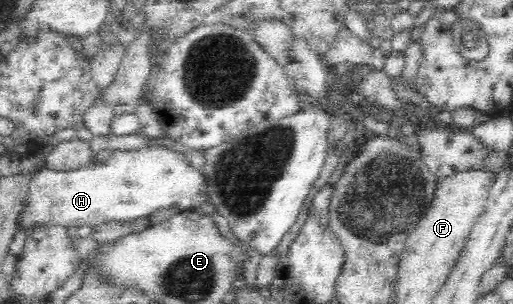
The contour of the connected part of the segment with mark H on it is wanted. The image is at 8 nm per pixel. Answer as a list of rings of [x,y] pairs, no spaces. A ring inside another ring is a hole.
[[[153,138],[151,144],[139,146],[139,150],[114,150],[112,157],[102,165],[92,163],[81,169],[56,171],[44,166],[33,172],[28,179],[28,193],[26,194],[26,207],[21,211],[17,224],[26,234],[29,229],[37,227],[43,222],[59,224],[65,227],[92,227],[107,224],[107,222],[127,222],[136,218],[149,217],[161,208],[177,207],[180,211],[191,211],[207,204],[210,200],[206,192],[206,180],[202,169],[195,168],[179,150],[171,150],[168,146],[157,144]]]

